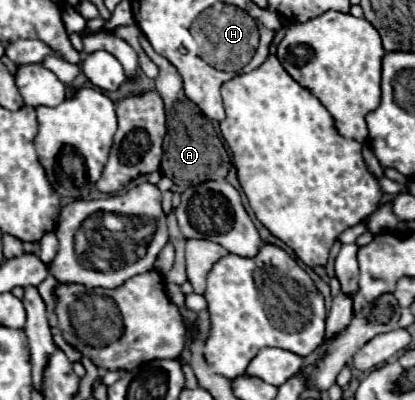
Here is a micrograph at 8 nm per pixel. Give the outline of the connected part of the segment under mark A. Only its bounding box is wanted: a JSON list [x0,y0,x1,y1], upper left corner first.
[143,43,231,187]

